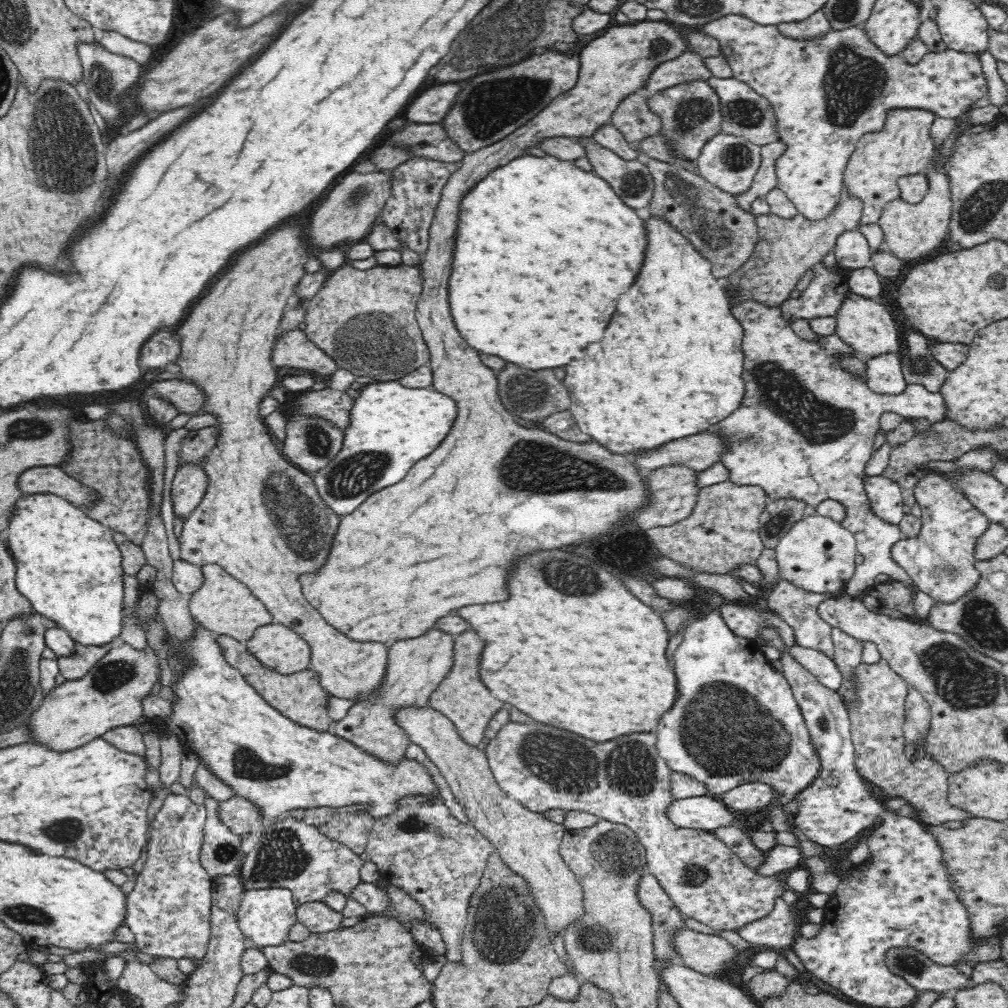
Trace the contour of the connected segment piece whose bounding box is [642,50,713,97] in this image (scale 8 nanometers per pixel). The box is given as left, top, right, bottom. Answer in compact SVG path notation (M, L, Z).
M688 50L679 58L663 63L656 68L646 82L642 93L648 97L672 85L694 80L707 81L712 77L713 73L708 69L703 56L696 51Z

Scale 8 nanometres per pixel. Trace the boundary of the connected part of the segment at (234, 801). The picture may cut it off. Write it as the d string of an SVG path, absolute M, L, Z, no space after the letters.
M237 796L217 801L217 815L219 821L227 826L230 832L243 837L250 832L258 831L260 834L267 824L259 817L255 804Z

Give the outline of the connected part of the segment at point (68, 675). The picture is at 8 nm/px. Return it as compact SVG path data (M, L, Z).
M74 641L73 652L57 658L59 672L66 679L82 678L98 660L102 660L107 652L112 650L112 643L102 646L84 645Z

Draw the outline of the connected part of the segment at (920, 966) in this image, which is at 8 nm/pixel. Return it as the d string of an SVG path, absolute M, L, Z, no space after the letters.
M915 948L888 950L886 964L918 991L931 991L943 996L950 990L974 986L971 976L963 974L954 966L940 966Z

